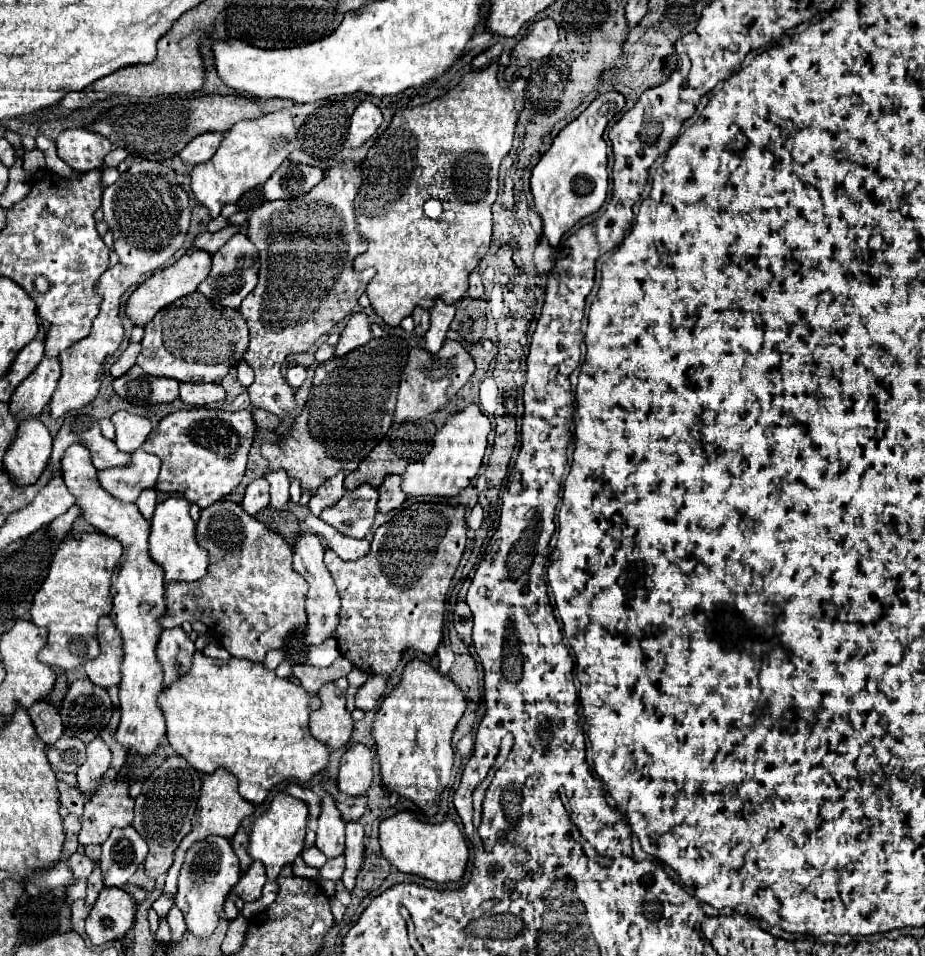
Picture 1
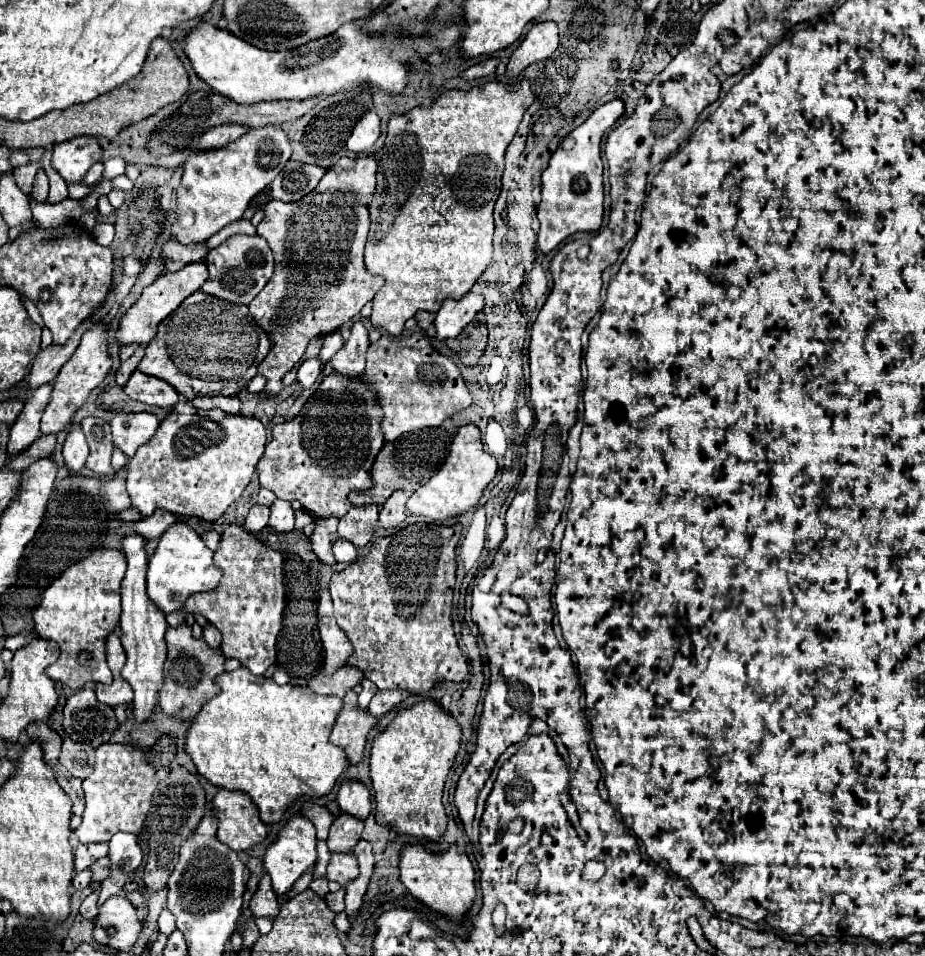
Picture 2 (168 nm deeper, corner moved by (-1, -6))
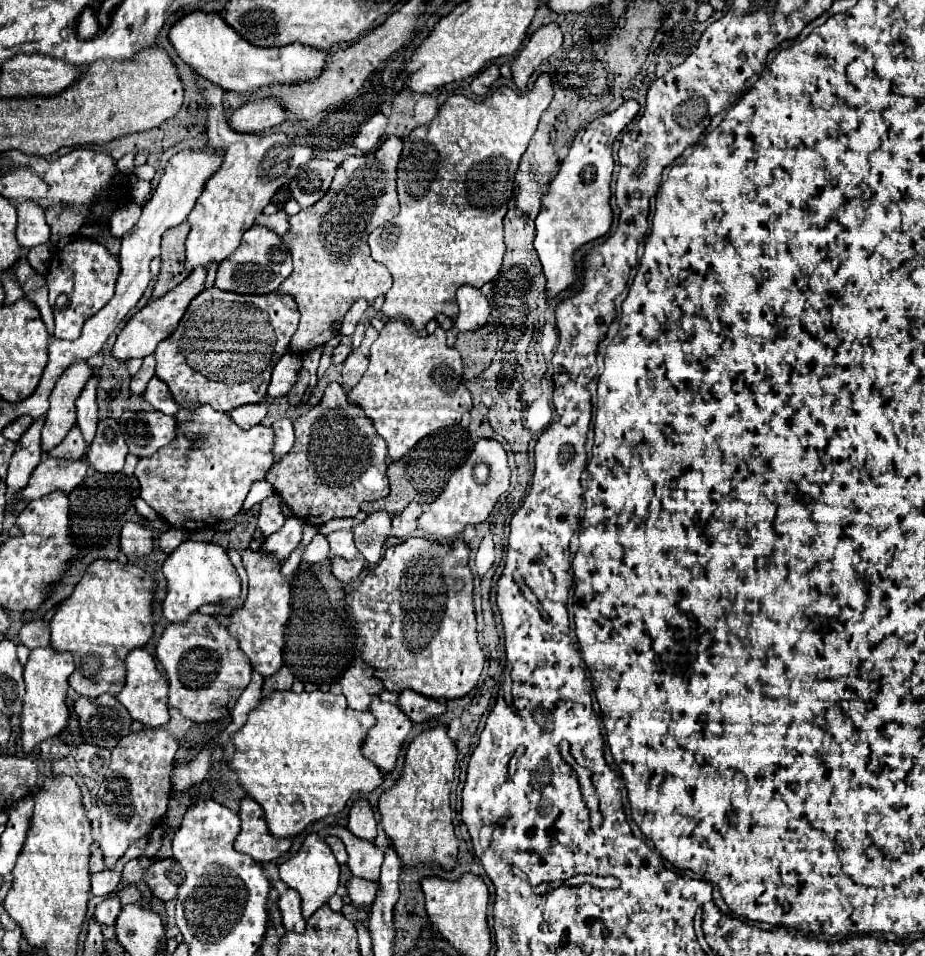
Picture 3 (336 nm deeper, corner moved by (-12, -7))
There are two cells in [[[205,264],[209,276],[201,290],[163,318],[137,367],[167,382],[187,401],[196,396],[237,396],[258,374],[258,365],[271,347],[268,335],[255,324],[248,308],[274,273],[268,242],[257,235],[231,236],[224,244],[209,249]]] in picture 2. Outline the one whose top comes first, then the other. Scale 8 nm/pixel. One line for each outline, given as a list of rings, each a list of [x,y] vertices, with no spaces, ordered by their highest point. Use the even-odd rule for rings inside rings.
[[[257,235],[231,236],[224,244],[209,249],[205,264],[209,276],[201,286],[201,292],[236,305],[250,304],[274,273],[272,250],[268,242]]]
[[[198,290],[163,318],[137,369],[167,382],[182,400],[196,396],[237,396],[258,374],[258,365],[270,347],[268,335],[250,317],[248,305],[231,304]]]

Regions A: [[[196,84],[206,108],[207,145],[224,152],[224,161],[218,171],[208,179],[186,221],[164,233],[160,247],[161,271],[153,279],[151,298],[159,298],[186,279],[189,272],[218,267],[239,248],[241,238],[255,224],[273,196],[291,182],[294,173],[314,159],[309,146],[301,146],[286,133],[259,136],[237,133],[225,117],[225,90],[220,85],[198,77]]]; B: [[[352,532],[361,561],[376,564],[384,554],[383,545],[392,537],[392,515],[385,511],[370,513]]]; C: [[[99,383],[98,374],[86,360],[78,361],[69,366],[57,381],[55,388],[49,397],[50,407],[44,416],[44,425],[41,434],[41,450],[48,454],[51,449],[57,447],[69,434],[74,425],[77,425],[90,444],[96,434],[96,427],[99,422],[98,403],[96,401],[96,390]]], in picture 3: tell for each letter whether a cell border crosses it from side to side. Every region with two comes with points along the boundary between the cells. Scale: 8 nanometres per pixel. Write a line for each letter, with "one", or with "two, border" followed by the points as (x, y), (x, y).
A: two, border (186, 220), (189, 224), (189, 229), (185, 240), (184, 268), (188, 272)
B: one
C: two, border (95, 372), (85, 382), (74, 400), (76, 424)

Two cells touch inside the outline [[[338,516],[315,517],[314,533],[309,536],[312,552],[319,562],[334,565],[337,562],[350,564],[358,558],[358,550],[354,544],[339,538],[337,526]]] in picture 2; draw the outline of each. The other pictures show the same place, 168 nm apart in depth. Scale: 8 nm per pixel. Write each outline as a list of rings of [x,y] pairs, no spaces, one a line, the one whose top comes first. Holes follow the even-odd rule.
[[[338,516],[315,517],[316,524],[314,533],[309,536],[312,552],[319,558],[319,562],[334,565],[336,560],[333,556],[335,540],[338,540],[337,526]]]
[[[338,537],[338,540],[335,540],[332,545],[332,548],[336,563],[346,562],[346,564],[350,564],[351,562],[355,562],[358,558],[358,550],[356,546],[342,538]]]

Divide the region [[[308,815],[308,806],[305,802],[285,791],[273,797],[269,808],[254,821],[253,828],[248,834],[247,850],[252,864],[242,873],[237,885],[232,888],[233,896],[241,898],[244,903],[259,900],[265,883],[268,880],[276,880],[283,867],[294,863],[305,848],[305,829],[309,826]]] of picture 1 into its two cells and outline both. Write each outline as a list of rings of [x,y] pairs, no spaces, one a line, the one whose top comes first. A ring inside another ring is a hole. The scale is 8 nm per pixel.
[[[284,791],[277,793],[266,812],[254,821],[253,828],[248,834],[248,854],[252,861],[261,862],[265,866],[269,881],[276,880],[282,868],[292,865],[297,856],[304,851],[305,829],[309,826],[308,815],[308,806],[305,802]]]
[[[252,861],[249,869],[242,873],[239,882],[232,888],[232,894],[244,903],[255,902],[261,898],[261,890],[267,881],[265,866],[261,862]]]

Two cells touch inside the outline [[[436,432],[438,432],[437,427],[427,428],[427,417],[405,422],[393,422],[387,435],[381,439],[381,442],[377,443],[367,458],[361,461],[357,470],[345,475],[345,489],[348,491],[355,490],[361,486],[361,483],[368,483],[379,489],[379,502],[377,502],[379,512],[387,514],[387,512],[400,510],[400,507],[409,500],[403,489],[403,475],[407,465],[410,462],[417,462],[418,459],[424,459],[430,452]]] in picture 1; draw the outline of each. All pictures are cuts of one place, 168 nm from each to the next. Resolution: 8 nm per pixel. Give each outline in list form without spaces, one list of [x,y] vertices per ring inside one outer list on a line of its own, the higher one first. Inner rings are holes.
[[[427,417],[405,422],[393,422],[387,435],[384,436],[384,439],[381,439],[381,442],[377,443],[377,446],[373,448],[367,458],[361,461],[357,470],[345,475],[345,489],[348,491],[355,490],[355,488],[361,486],[361,483],[368,483],[374,488],[378,488],[385,481],[387,475],[398,474],[403,476],[410,462],[424,459],[430,452],[436,432],[438,432],[437,427],[427,428]]]
[[[392,474],[385,477],[385,481],[378,487],[379,502],[377,502],[377,507],[379,512],[387,514],[387,512],[400,510],[400,507],[408,502],[403,483],[404,477],[402,475]]]

